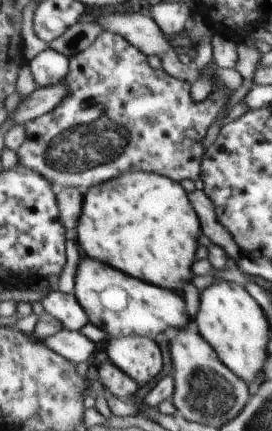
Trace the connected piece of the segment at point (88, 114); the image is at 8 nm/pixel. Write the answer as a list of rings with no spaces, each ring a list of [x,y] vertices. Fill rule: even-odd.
[[[108,29],[94,40],[92,46],[70,57],[66,82],[74,96],[64,100],[64,106],[61,103],[56,106],[52,114],[47,112],[26,122],[26,140],[16,152],[18,163],[44,176],[56,194],[66,186],[85,193],[89,188],[100,186],[126,172],[144,171],[165,176],[174,182],[195,182],[200,178],[206,132],[222,114],[226,114],[231,96],[230,90],[218,88],[204,102],[196,104],[190,96],[191,84],[168,75],[164,69],[152,68],[147,55]],[[50,126],[52,134],[58,134],[56,140],[50,140]]]

